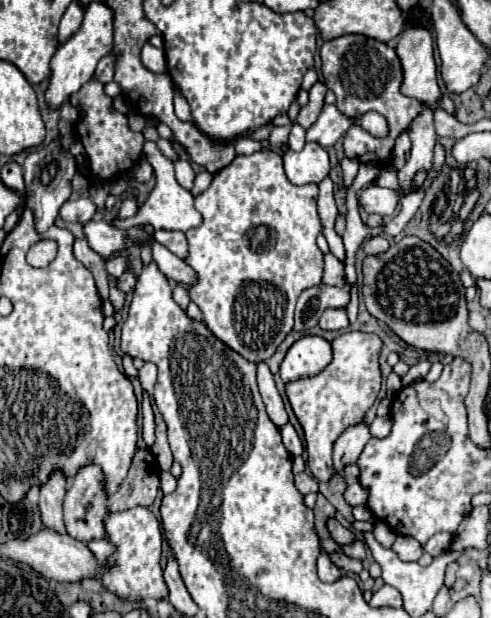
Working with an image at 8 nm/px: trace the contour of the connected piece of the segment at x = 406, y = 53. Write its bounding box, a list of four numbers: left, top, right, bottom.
[397,26,443,110]

